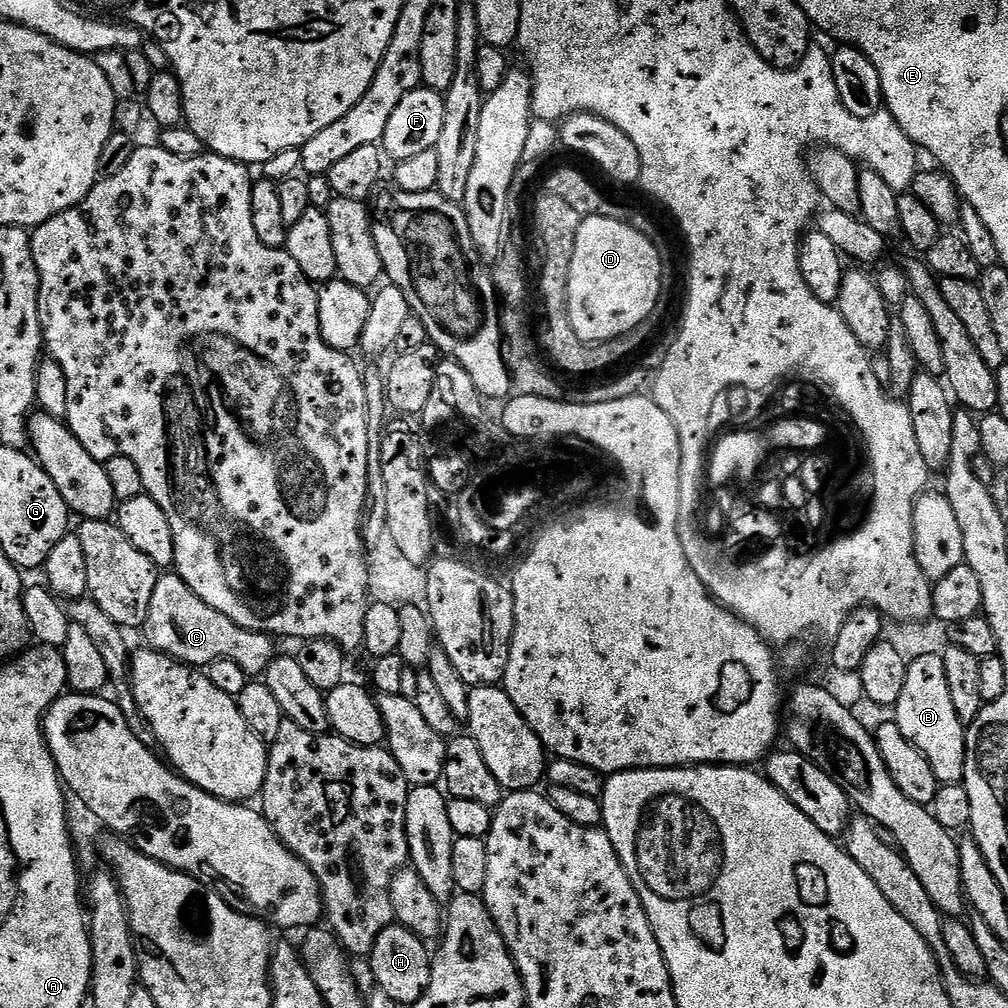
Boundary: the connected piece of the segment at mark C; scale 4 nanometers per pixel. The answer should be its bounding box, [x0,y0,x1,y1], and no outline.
[142,574,278,678]

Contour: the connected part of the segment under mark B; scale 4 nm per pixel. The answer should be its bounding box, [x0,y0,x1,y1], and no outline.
[894,654,966,785]

